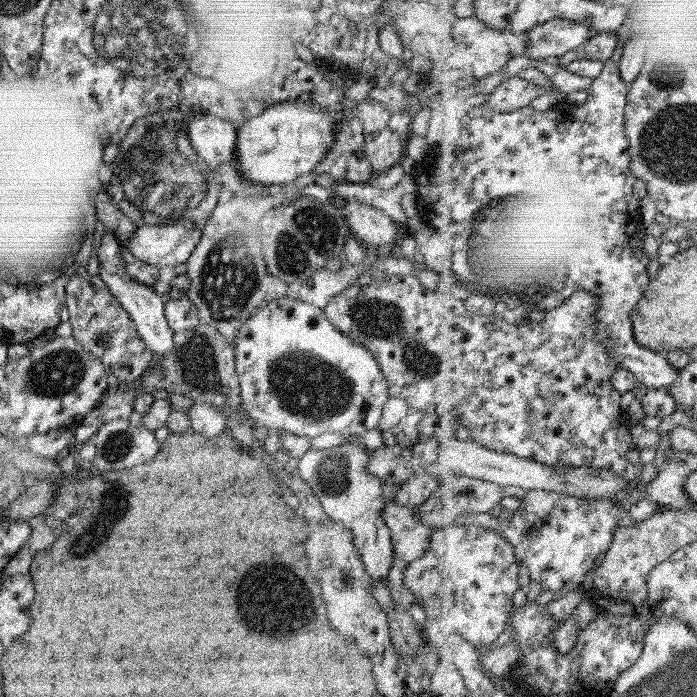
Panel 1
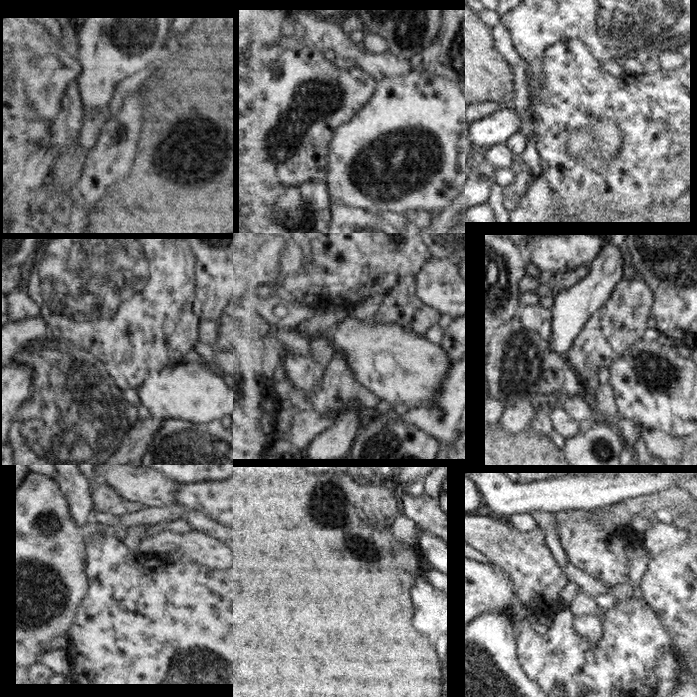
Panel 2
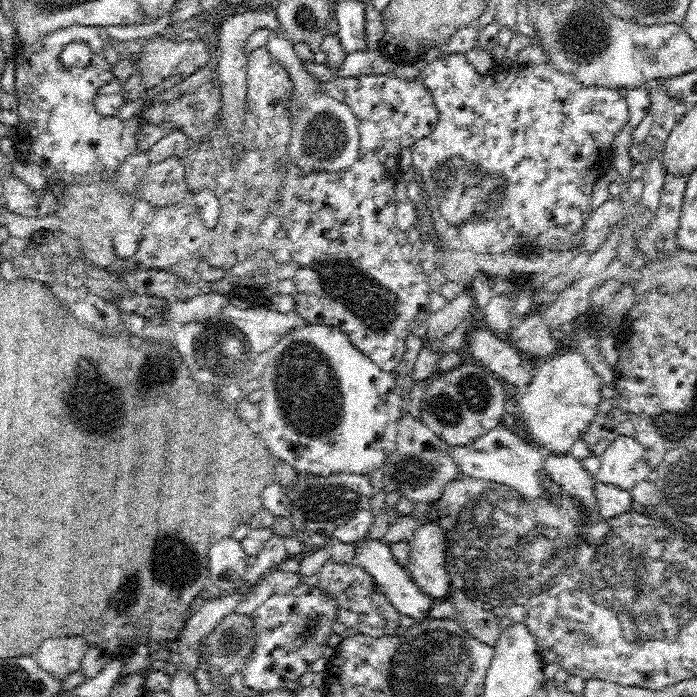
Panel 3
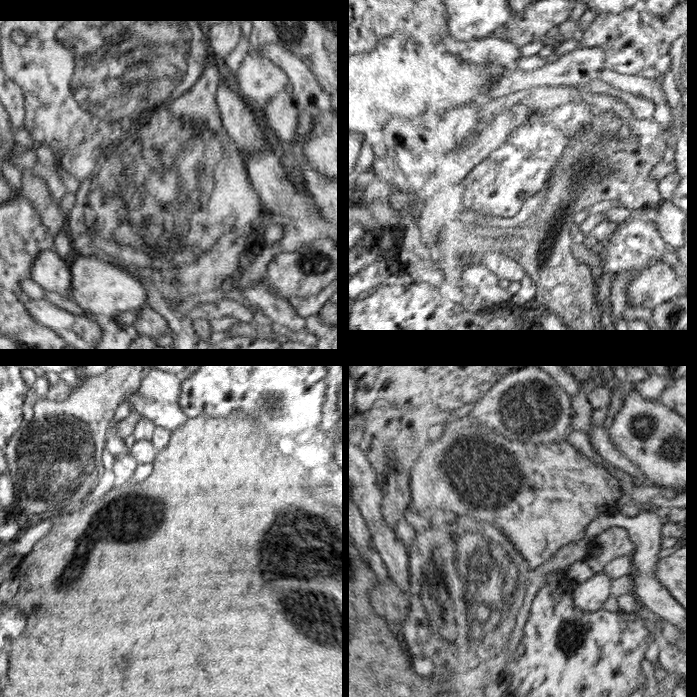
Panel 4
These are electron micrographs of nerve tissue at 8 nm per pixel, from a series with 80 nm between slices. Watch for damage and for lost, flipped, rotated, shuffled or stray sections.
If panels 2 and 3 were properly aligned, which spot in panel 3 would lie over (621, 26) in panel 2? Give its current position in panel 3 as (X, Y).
(443, 172)

